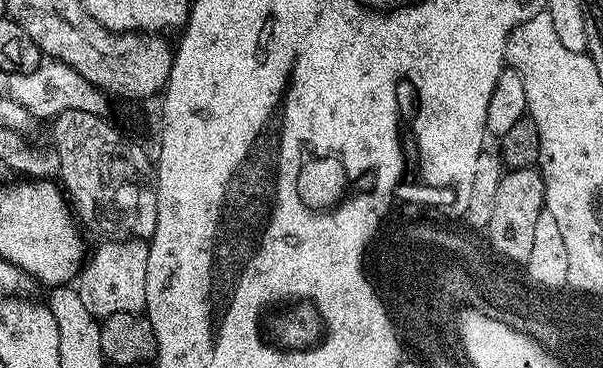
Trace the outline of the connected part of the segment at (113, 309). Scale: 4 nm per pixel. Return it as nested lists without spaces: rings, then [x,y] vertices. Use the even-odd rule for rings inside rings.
[[[103,240],[77,277],[77,287],[81,302],[89,314],[96,318],[106,318],[113,314],[142,313],[147,307],[145,302],[145,270],[149,250],[142,240]]]

